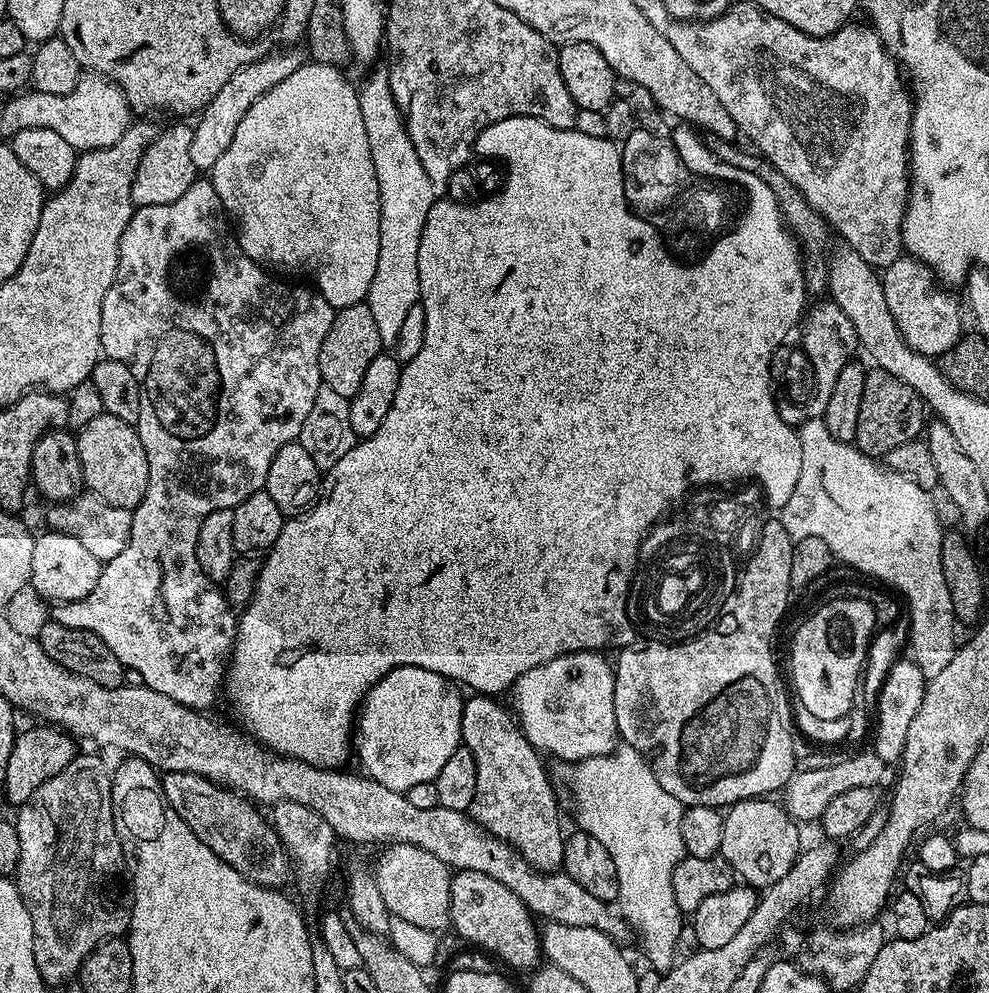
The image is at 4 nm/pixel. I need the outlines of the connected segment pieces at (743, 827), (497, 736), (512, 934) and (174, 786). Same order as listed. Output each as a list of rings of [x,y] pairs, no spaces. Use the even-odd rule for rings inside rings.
[[[772,798],[740,800],[723,813],[722,846],[719,855],[730,862],[733,873],[745,885],[763,890],[778,882],[792,867],[802,851],[801,825]]]
[[[472,694],[469,697],[464,700],[460,739],[463,747],[469,748],[474,754],[474,766],[478,770],[478,786],[470,809],[472,819],[489,834],[509,844],[519,856],[530,862],[532,868],[539,872],[557,871],[564,862],[566,836],[563,831],[560,833],[560,808],[556,805],[556,792],[548,781],[541,753],[524,737],[513,713],[507,707],[504,709],[499,699],[483,694]]]
[[[459,870],[452,878],[452,897],[450,898],[450,914],[452,915],[451,927],[464,940],[469,940],[469,945],[479,946],[485,953],[491,954],[497,961],[505,960],[512,968],[528,968],[532,970],[541,963],[540,934],[537,921],[528,907],[502,882],[490,878],[490,874],[482,874],[478,870]]]
[[[165,772],[159,781],[166,802],[174,814],[178,814],[178,818],[182,818],[182,822],[194,830],[197,838],[206,842],[206,846],[210,846],[210,850],[214,850],[214,854],[226,862],[226,866],[234,866],[242,878],[254,882],[260,888],[279,889],[287,876],[289,879],[290,861],[284,844],[272,829],[271,823],[267,819],[260,820],[261,809],[255,803],[198,774]]]

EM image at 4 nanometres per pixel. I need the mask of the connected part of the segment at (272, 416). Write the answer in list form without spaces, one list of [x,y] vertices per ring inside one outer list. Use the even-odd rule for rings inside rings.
[[[197,178],[193,180],[190,190],[178,198],[178,202],[166,202],[162,206],[146,206],[136,208],[130,222],[122,234],[120,253],[118,254],[118,270],[110,290],[106,290],[106,298],[102,298],[102,334],[100,347],[103,355],[109,360],[117,360],[130,366],[130,374],[134,374],[140,387],[140,409],[138,422],[134,425],[142,438],[142,446],[146,450],[146,462],[150,466],[150,478],[146,486],[146,494],[142,494],[142,502],[132,509],[130,522],[130,542],[126,542],[126,550],[118,554],[118,558],[110,558],[101,567],[98,586],[86,594],[86,598],[75,600],[69,604],[55,605],[55,623],[66,628],[82,630],[97,636],[110,648],[110,654],[118,658],[118,662],[129,673],[137,672],[139,683],[150,690],[158,690],[158,694],[166,694],[166,698],[174,698],[174,702],[182,702],[182,706],[197,710],[212,710],[216,699],[221,699],[222,685],[236,641],[237,613],[223,591],[198,566],[196,547],[198,546],[198,526],[206,518],[206,514],[214,514],[214,510],[236,508],[250,494],[264,488],[266,478],[270,474],[270,462],[274,462],[274,454],[282,450],[282,446],[293,443],[299,437],[302,426],[314,406],[314,398],[318,398],[318,390],[322,387],[318,358],[322,350],[322,342],[332,328],[337,309],[326,302],[319,292],[308,288],[291,288],[288,284],[279,284],[267,276],[265,269],[256,264],[243,252],[236,242],[229,217],[222,202],[218,198],[218,190],[214,190],[211,179]]]

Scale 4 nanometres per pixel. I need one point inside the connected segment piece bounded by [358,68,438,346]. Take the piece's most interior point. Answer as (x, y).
(406, 193)

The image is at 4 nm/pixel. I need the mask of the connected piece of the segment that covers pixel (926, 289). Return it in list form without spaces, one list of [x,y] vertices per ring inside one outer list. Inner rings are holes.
[[[902,254],[890,267],[883,269],[882,279],[886,306],[890,306],[890,314],[894,314],[902,338],[915,352],[939,358],[957,344],[962,335],[960,304],[950,293],[943,292],[948,290],[938,286],[938,281],[928,265],[917,260],[915,256]]]

